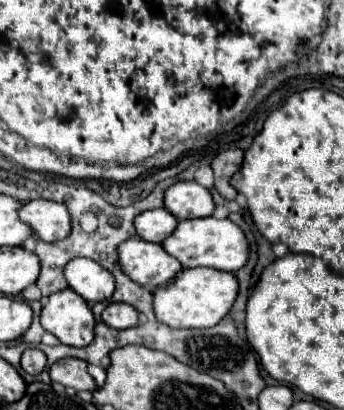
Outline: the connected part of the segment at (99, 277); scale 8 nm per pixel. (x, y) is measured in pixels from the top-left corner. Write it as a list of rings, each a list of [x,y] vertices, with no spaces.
[[[75,258],[65,264],[65,280],[87,302],[103,302],[111,298],[115,290],[113,276],[97,262],[89,258]]]

